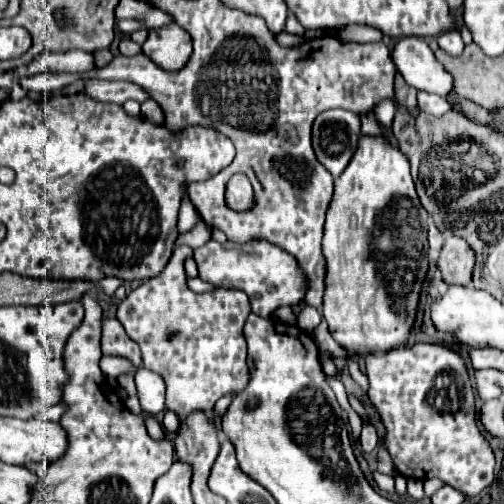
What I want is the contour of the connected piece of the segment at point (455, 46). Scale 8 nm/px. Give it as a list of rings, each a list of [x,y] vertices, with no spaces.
[[[444,32],[438,36],[438,46],[448,52],[450,56],[460,56],[464,50],[464,42],[460,38],[460,32]]]

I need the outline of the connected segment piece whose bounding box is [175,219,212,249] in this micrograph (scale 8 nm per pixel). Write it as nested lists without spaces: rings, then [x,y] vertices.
[[[200,219],[192,230],[179,234],[175,244],[187,244],[191,240],[191,247],[196,249],[211,240],[212,234],[210,230],[210,226]]]

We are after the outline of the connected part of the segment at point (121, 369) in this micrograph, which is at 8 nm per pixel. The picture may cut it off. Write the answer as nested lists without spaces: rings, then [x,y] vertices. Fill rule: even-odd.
[[[102,356],[100,360],[100,368],[104,372],[106,378],[118,378],[120,374],[134,374],[136,368],[128,362],[128,360],[122,360],[122,358],[114,358],[114,356]]]

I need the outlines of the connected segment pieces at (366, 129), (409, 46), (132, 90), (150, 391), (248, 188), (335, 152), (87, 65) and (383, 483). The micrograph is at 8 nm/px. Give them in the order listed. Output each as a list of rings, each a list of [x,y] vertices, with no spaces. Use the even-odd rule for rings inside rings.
[[[366,114],[362,116],[362,134],[368,134],[368,136],[384,136],[384,130],[378,126],[374,114]]]
[[[416,36],[398,40],[392,50],[392,60],[408,86],[438,96],[452,92],[452,76],[438,64],[426,40]]]
[[[86,80],[82,94],[96,102],[108,102],[108,104],[124,104],[126,100],[138,100],[138,102],[148,100],[148,96],[136,84],[108,82],[108,80]]]
[[[140,366],[136,372],[136,388],[138,388],[138,396],[140,396],[140,404],[144,412],[156,416],[164,410],[164,390],[166,388],[158,374]]]
[[[234,174],[226,184],[226,206],[230,206],[232,210],[254,206],[254,190],[244,174]]]
[[[326,110],[312,126],[312,146],[316,158],[336,178],[344,172],[358,148],[360,116],[348,110]]]
[[[44,52],[38,60],[26,68],[18,68],[20,76],[34,76],[40,72],[88,72],[94,68],[94,58],[90,52]]]
[[[374,472],[374,480],[376,480],[376,484],[378,484],[378,488],[380,488],[382,492],[396,494],[396,490],[394,490],[394,478],[392,478],[392,476],[386,476],[386,474],[382,474],[382,472]]]

